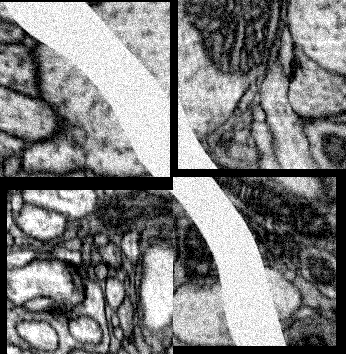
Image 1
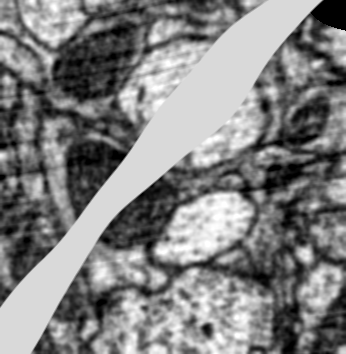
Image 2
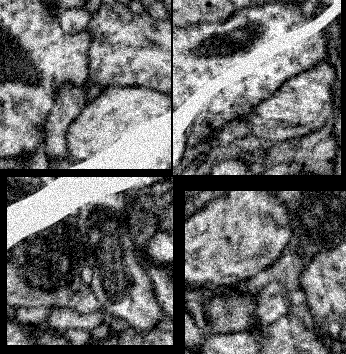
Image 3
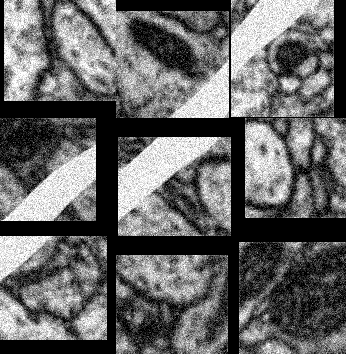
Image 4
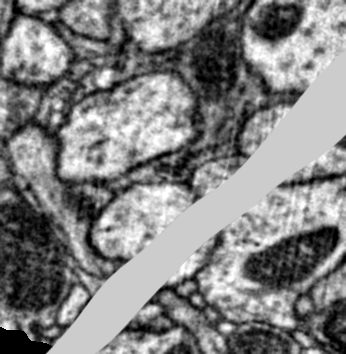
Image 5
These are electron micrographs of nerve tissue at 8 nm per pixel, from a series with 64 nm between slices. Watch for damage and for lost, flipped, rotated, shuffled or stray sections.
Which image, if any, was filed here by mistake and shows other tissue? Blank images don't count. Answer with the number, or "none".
1

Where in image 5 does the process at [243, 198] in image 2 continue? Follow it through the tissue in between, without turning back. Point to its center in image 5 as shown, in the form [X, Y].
[142, 222]

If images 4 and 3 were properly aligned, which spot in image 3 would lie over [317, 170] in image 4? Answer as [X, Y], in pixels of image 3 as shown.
[37, 140]

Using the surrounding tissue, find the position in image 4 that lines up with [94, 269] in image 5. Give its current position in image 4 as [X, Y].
[315, 191]

